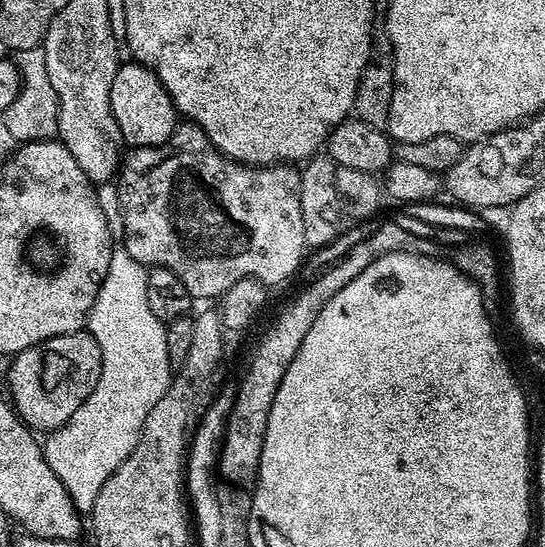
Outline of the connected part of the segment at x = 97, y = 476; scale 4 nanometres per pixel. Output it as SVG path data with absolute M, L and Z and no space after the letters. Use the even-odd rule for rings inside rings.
M115 245L111 248L111 260L109 269L103 278L101 289L93 301L90 313L87 314L86 330L97 341L101 349L101 377L95 386L96 391L89 393L89 397L73 413L73 417L64 427L58 431L50 432L42 444L43 455L46 457L53 473L65 485L65 489L71 495L75 507L80 513L90 512L91 507L97 501L97 493L101 493L101 485L120 467L133 453L133 449L139 440L139 434L143 431L145 417L149 417L149 409L161 401L161 397L167 391L173 378L173 370L169 361L169 354L166 348L167 328L164 323L149 310L149 296L145 293L145 268L142 263L133 261L129 253L122 245ZM111 374L132 375L143 388L140 389L137 384L131 383L127 391L120 395L115 395L111 403L99 403L100 393L107 391L111 387Z

